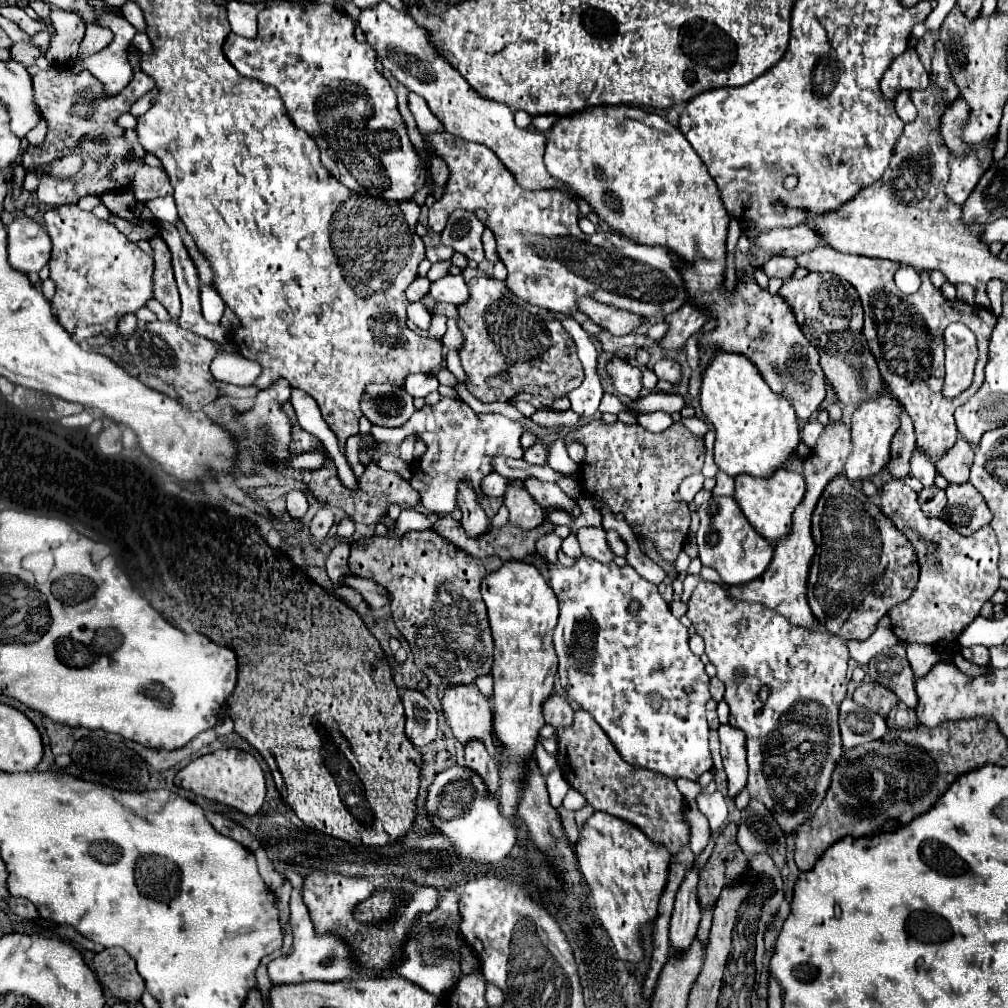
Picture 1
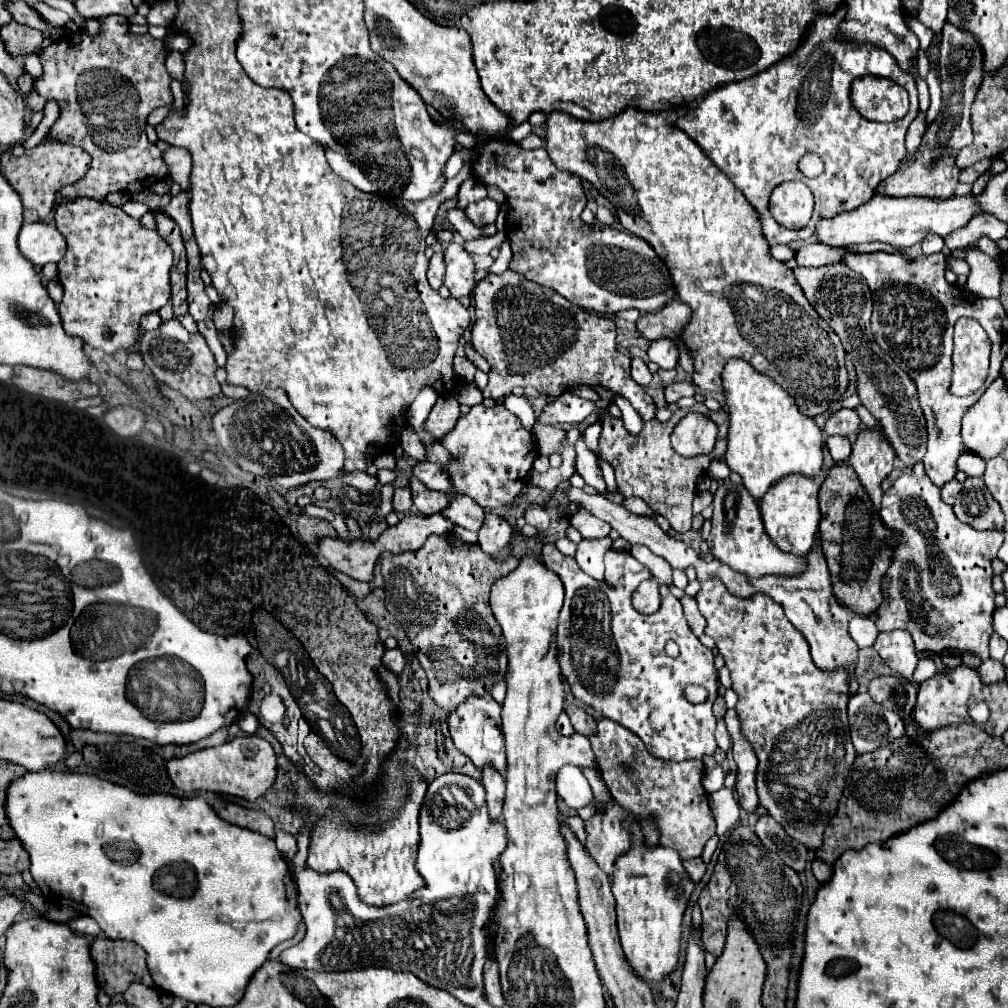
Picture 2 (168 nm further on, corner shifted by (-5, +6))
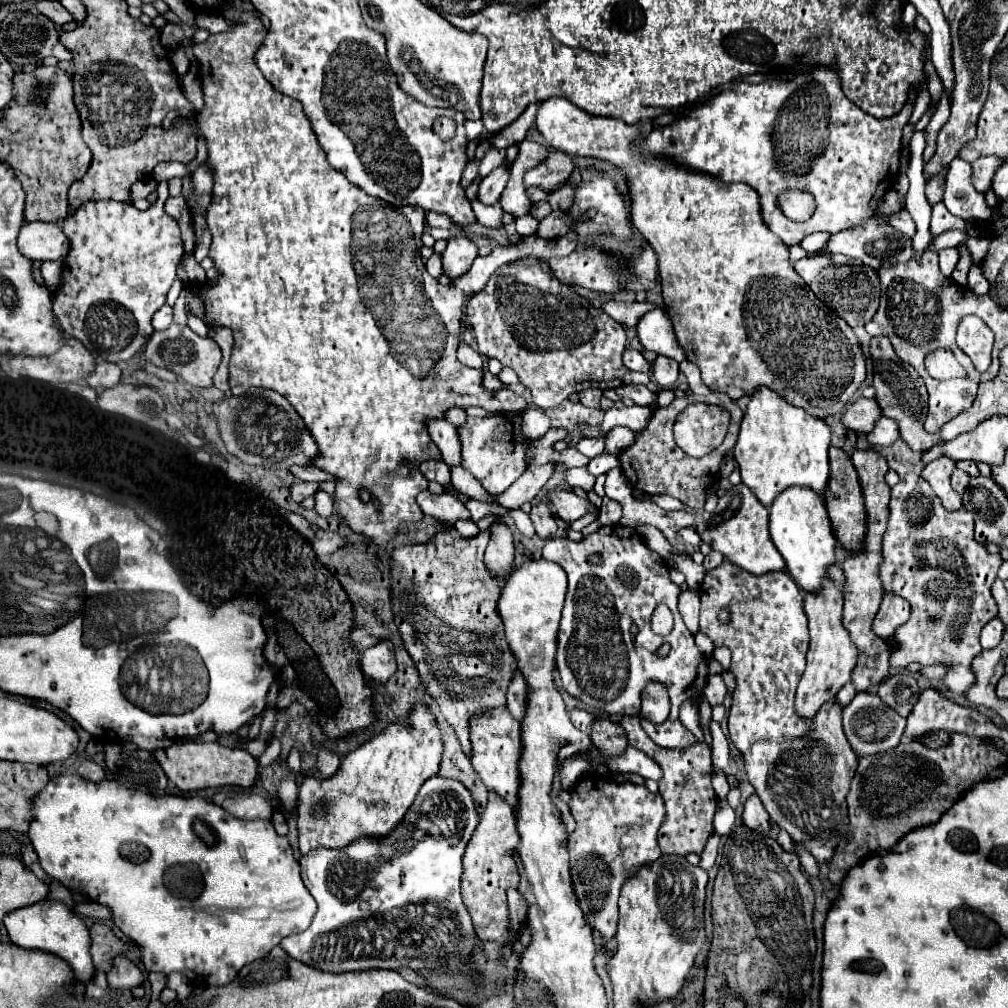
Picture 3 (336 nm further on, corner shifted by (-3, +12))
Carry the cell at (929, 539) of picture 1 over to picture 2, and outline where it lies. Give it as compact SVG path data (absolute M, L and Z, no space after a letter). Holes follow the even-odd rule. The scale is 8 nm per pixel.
M901 475L895 479L891 489L883 493L879 515L885 525L899 535L895 545L895 561L883 577L883 605L879 607L879 611L891 611L889 627L893 629L893 615L897 613L897 623L911 633L917 651L939 653L947 649L969 649L975 651L981 659L987 659L991 613L995 609L995 591L991 589L991 561L997 557L997 551L1003 545L1005 531L977 531L971 525L961 523L955 517L951 505L945 505L939 499L939 487L933 485L927 475Z

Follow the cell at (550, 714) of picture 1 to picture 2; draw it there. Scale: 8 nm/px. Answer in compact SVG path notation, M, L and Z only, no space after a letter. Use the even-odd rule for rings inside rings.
M565 705L563 709L569 715L569 721L573 725L573 729L581 735L591 735L595 731L595 719L593 715L589 715L583 707L577 705Z

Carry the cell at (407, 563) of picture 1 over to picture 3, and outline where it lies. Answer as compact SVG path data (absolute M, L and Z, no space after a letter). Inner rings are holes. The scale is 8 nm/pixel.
M443 531L443 533L439 533L435 537L433 543L399 547L399 549L393 551L393 557L391 557L391 585L395 589L395 595L393 595L393 615L395 615L395 623L399 627L401 639L405 643L405 649L409 651L411 659L413 659L419 675L421 675L421 681L427 685L429 695L439 705L441 715L455 729L455 733L457 733L457 737L461 741L461 747L463 747L465 755L469 755L469 719L473 719L473 715L481 715L481 711L491 711L493 707L505 707L507 705L507 697L505 697L507 695L507 687L509 687L513 675L517 673L517 659L513 659L513 655L509 651L509 643L505 639L503 623L501 623L501 617L497 613L497 599L501 595L501 583L491 575L491 571L483 563L483 553L485 553L487 541L489 541L489 531L481 531L477 537L471 537L471 539L461 539L461 537L453 535L453 533L445 533Z

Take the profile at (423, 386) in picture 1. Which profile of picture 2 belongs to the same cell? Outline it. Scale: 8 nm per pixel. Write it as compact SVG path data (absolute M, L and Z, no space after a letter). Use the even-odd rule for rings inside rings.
M423 387L423 391L419 391L419 395L415 397L415 401L413 401L411 407L409 407L409 417L407 417L407 421L409 421L411 427L417 431L417 435L421 437L421 443L423 443L423 445L431 445L431 443L437 441L435 437L431 437L431 435L423 429L423 423L425 423L425 419L427 419L427 415L429 415L433 403L437 401L437 397L439 397L439 395L435 393L435 389Z

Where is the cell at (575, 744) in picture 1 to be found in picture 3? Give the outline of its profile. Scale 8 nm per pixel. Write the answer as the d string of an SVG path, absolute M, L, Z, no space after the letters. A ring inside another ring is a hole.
M623 717L621 725L627 733L629 745L645 751L651 759L655 759L663 769L663 779L659 781L659 793L665 801L665 819L659 829L659 847L663 855L701 855L709 835L713 835L713 813L717 809L717 797L711 787L711 747L705 741L697 741L689 751L669 751L665 747L657 747L645 735L637 717Z

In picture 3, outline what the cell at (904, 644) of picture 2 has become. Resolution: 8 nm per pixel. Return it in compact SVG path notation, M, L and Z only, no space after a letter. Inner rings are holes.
M885 593L883 595L883 603L881 603L881 609L873 621L873 631L883 637L883 639L889 639L895 629L905 623L909 619L909 601L901 599L899 595L893 595L893 593Z

